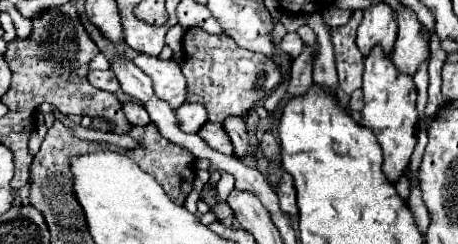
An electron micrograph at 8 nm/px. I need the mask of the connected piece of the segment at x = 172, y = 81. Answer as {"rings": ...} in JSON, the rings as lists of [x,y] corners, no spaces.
{"rings":[[[137,55],[133,63],[147,73],[153,81],[153,91],[157,97],[167,101],[171,107],[181,107],[187,99],[187,81],[181,73],[181,67],[175,61],[161,61],[159,57]]]}

